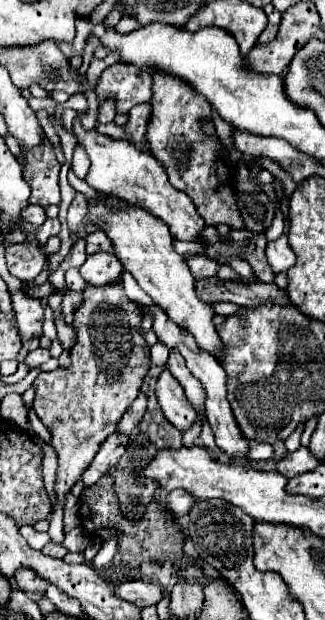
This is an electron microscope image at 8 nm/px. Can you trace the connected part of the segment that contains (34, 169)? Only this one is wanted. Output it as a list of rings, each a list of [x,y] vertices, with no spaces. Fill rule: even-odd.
[[[47,142],[47,146],[43,146],[43,150],[35,150],[35,154],[27,154],[27,150],[23,150],[23,152],[25,152],[25,158],[27,158],[27,168],[23,170],[23,176],[31,186],[31,204],[41,204],[41,206],[59,204],[59,198],[61,198],[59,168],[61,168],[61,164],[55,160],[51,144]]]

